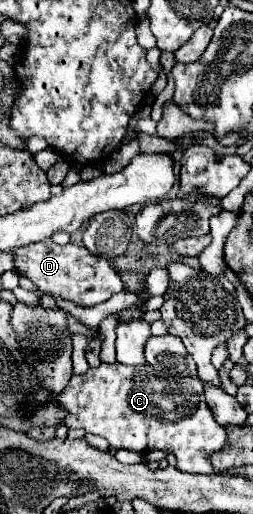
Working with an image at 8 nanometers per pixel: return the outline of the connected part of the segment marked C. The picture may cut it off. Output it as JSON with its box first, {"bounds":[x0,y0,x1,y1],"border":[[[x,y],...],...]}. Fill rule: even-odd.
{"bounds":[57,362,227,474],"border":[[[101,362],[85,374],[73,374],[57,400],[69,412],[65,418],[69,428],[83,428],[85,432],[103,436],[113,448],[141,454],[153,450],[173,452],[177,456],[177,468],[183,472],[213,474],[207,456],[223,448],[227,440],[225,428],[221,428],[211,410],[207,410],[203,382],[199,378],[161,376],[149,364],[123,366],[119,362]]]}

